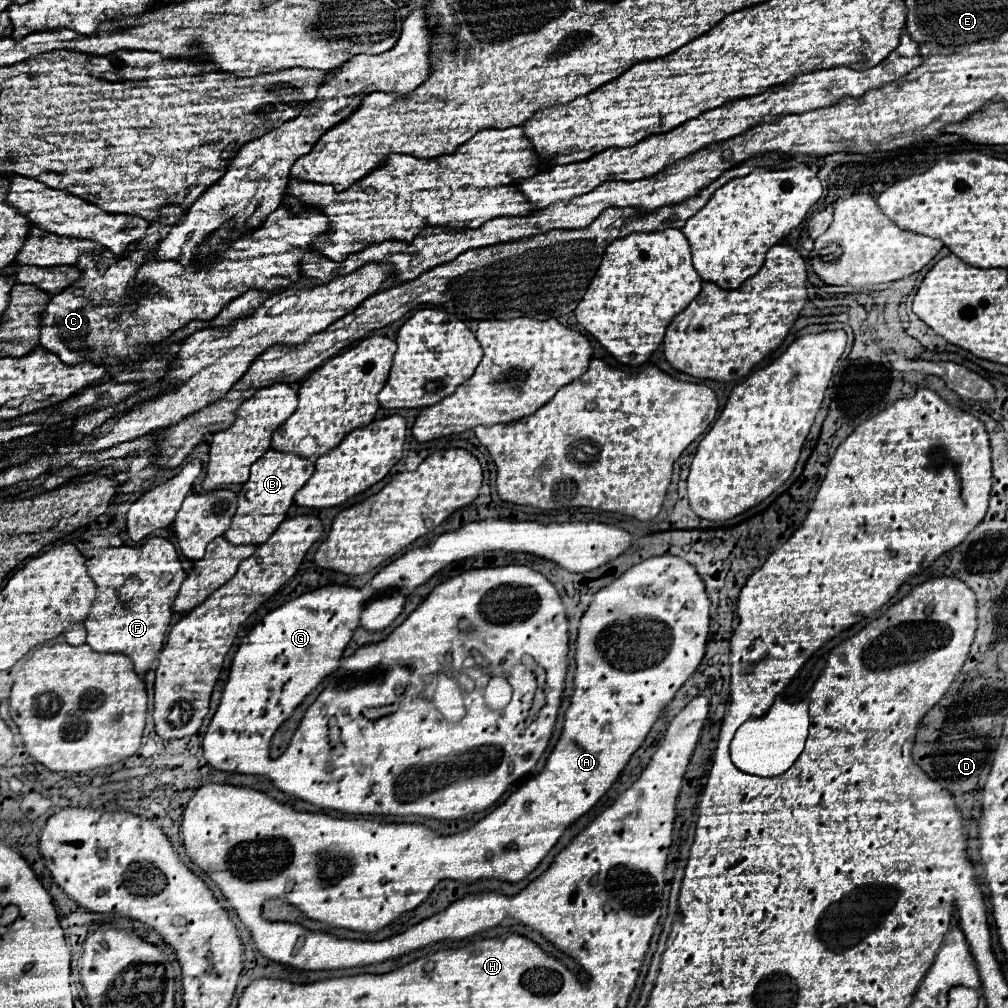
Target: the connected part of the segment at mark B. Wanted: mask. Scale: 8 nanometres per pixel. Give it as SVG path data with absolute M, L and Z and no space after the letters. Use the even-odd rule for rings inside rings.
M268 450L262 458L252 464L252 472L248 482L238 492L238 508L232 516L230 528L224 532L224 538L232 544L254 544L260 546L266 542L278 524L286 518L288 508L294 502L294 494L300 486L304 486L314 474L314 464L302 456L292 452L276 452Z

